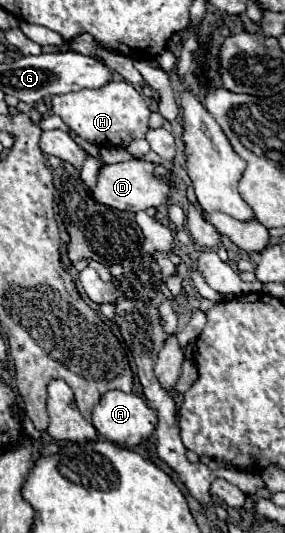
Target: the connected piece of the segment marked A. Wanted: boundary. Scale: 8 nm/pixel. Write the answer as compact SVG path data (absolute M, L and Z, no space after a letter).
M112 390L108 394L104 394L100 398L100 402L94 406L92 410L92 424L96 428L96 432L114 442L114 444L120 444L120 446L126 446L126 448L132 448L136 444L140 444L142 440L146 440L152 432L154 432L154 426L156 426L156 414L152 408L146 406L144 402L144 396L138 396L138 394L124 394L120 390Z

